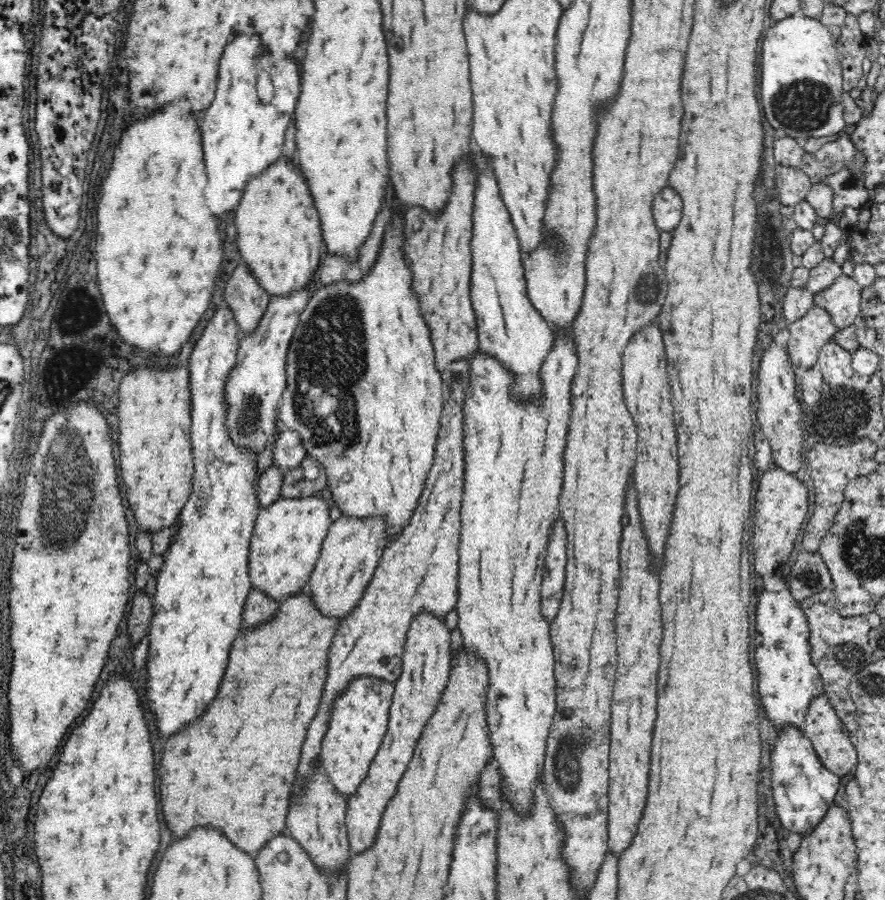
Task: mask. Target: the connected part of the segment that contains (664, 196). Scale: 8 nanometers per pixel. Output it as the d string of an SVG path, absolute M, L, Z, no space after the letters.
M664 188L653 201L653 220L660 232L672 233L681 222L683 201L676 190Z

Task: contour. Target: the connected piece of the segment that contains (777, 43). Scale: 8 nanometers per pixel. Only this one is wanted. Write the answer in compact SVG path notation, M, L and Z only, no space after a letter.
M797 13L791 17L776 21L774 26L766 28L764 30L764 41L762 42L762 54L760 54L760 70L762 70L762 74L760 74L761 108L764 109L766 120L770 122L770 126L776 130L776 136L779 138L782 138L782 136L791 136L802 142L807 138L820 138L822 136L830 136L830 134L847 134L850 127L844 121L844 105L841 103L843 92L842 65L840 64L838 49L834 47L834 41L832 41L832 33L821 23L819 18L806 17Z

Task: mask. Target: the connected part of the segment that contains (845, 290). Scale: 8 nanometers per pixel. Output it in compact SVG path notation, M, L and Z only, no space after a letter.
M842 274L828 288L813 293L813 304L823 308L836 329L842 330L855 322L861 307L861 294L862 288L853 277Z

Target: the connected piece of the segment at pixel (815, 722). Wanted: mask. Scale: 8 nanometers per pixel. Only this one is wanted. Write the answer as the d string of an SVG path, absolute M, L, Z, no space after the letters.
M822 694L808 707L804 729L822 764L836 776L848 774L858 758L850 734L840 720L828 698Z

